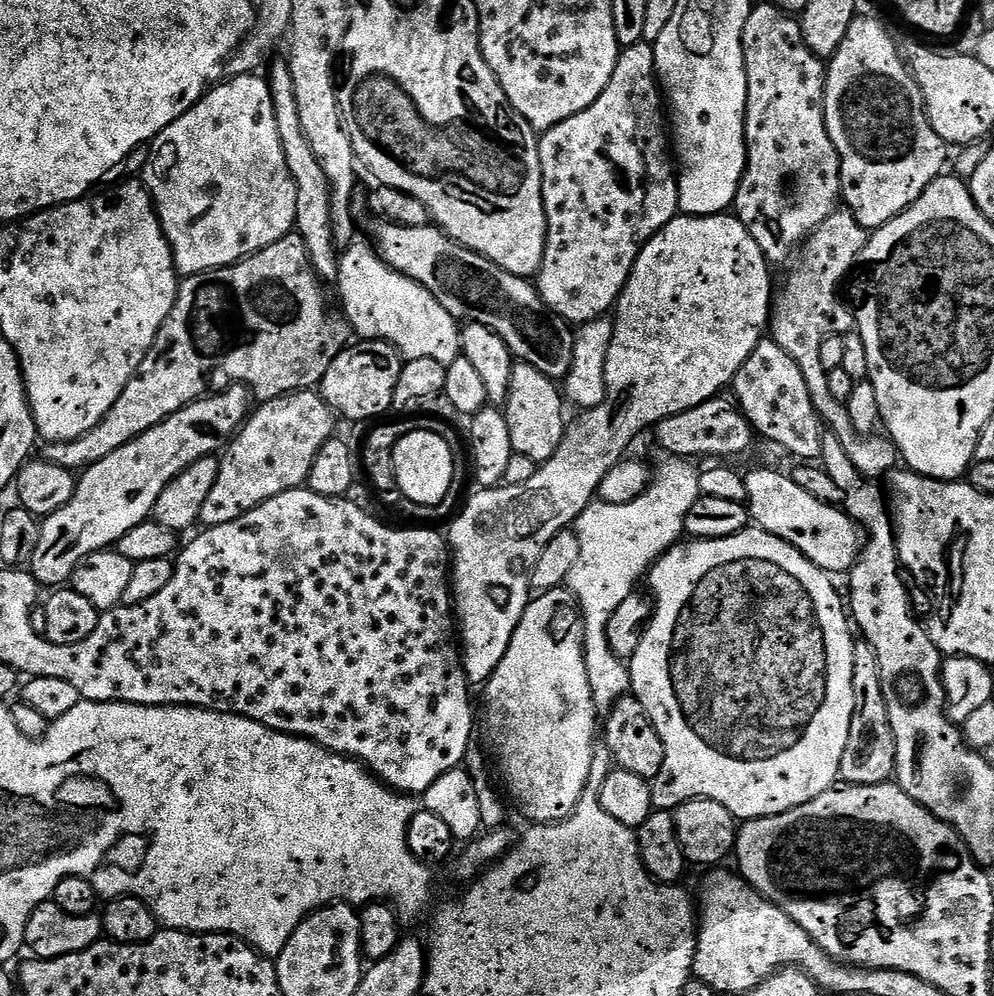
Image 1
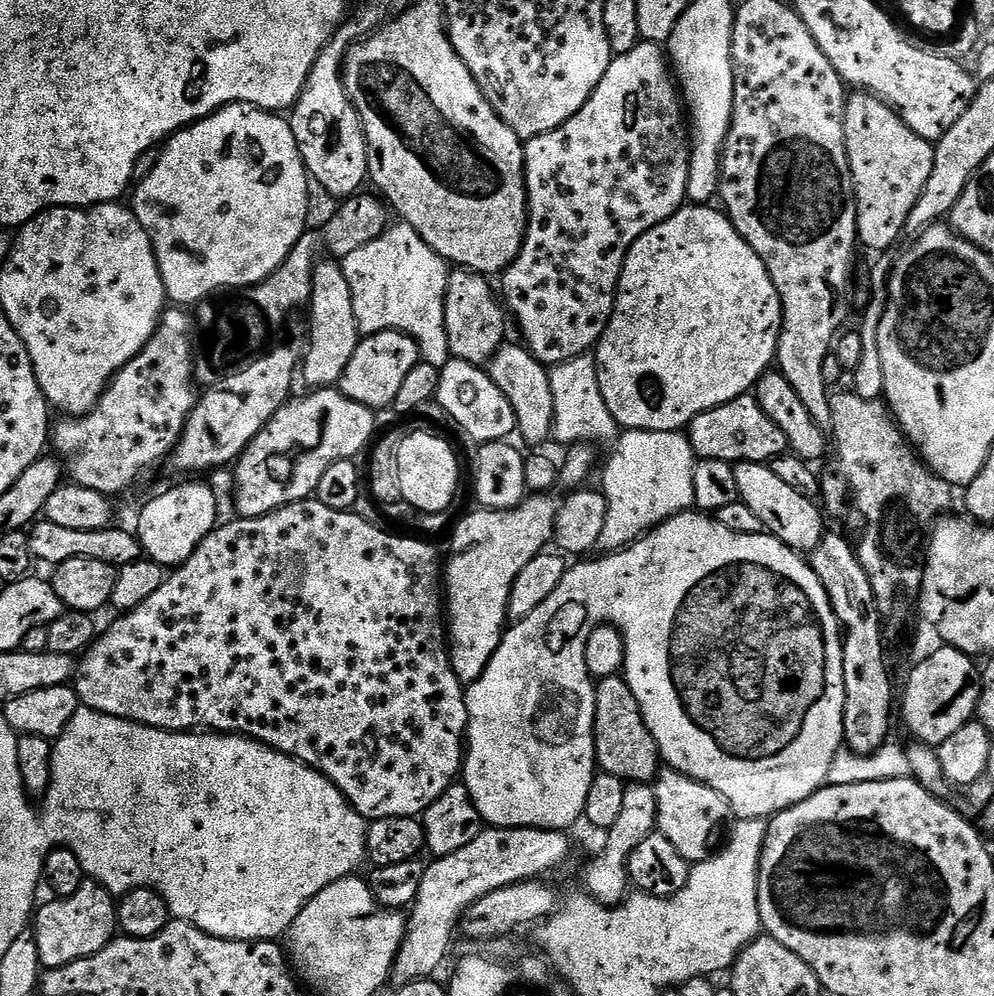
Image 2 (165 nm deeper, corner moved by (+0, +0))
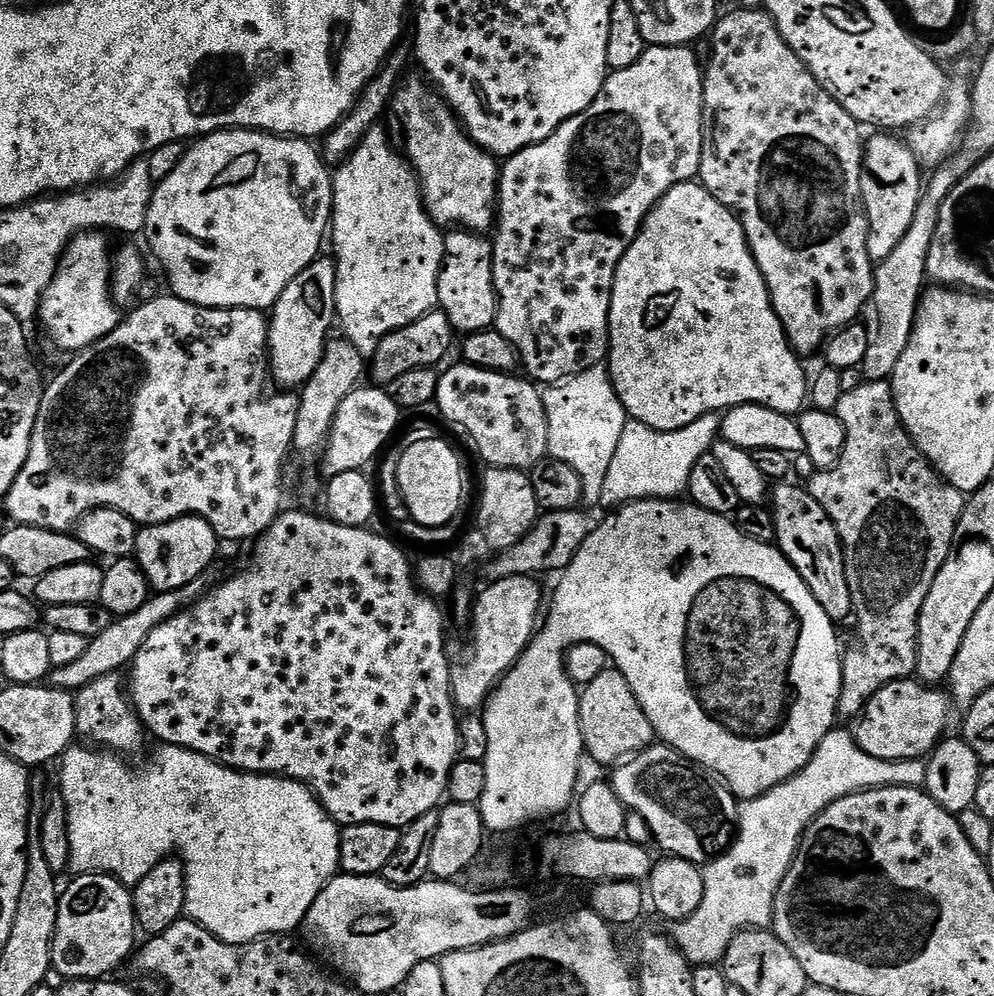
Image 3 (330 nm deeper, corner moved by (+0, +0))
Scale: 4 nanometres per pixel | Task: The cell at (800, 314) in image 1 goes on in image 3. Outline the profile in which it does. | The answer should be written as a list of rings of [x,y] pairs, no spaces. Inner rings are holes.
[[[877,380],[875,382],[866,382],[858,390],[853,392],[845,392],[844,397],[838,402],[836,407],[836,417],[844,424],[846,430],[846,446],[842,450],[842,458],[838,458],[838,462],[832,468],[813,471],[811,474],[812,481],[806,484],[809,494],[822,506],[822,510],[826,510],[826,514],[834,522],[834,526],[838,530],[838,538],[840,545],[844,551],[844,565],[846,566],[846,582],[850,586],[850,594],[852,595],[852,616],[856,620],[856,636],[860,639],[860,648],[856,648],[852,653],[843,657],[844,681],[842,682],[842,690],[840,691],[840,707],[839,715],[859,717],[864,711],[864,706],[872,695],[878,690],[882,690],[882,686],[886,686],[895,680],[909,679],[916,670],[916,639],[918,638],[918,618],[922,610],[922,602],[926,602],[926,594],[930,594],[930,586],[934,582],[934,578],[938,574],[938,570],[942,570],[942,566],[946,562],[946,558],[952,549],[952,539],[956,533],[958,526],[958,518],[964,509],[965,493],[960,492],[954,486],[944,483],[944,479],[940,477],[939,472],[933,468],[931,462],[920,453],[920,448],[913,440],[905,428],[904,423],[900,421],[900,415],[896,409],[896,403],[892,400],[892,386],[888,380]]]

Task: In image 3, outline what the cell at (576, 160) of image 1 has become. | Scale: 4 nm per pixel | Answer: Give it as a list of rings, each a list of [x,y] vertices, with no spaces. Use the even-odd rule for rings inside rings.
[[[658,46],[645,47],[642,58],[626,70],[612,72],[604,81],[598,98],[582,114],[570,118],[550,138],[538,142],[529,148],[523,148],[503,161],[500,169],[500,187],[498,189],[498,215],[494,221],[494,239],[492,240],[492,273],[496,287],[496,323],[495,331],[506,338],[516,348],[519,363],[537,385],[551,386],[568,380],[582,370],[605,363],[608,354],[608,319],[612,287],[618,266],[626,250],[640,233],[644,219],[656,204],[676,184],[687,184],[695,181],[700,174],[702,146],[704,145],[704,68],[702,60],[692,53],[691,47]]]

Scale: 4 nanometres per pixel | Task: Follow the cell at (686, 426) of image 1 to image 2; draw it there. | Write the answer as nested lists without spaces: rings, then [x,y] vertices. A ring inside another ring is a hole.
[[[752,394],[739,396],[714,410],[706,410],[702,414],[698,414],[689,422],[686,435],[693,453],[699,459],[724,460],[733,466],[745,462],[749,464],[768,464],[776,456],[785,455],[789,451],[786,434],[782,434],[782,430],[778,430],[778,426],[774,426],[774,422],[766,414],[766,410],[762,410],[762,406],[756,401],[755,395]]]

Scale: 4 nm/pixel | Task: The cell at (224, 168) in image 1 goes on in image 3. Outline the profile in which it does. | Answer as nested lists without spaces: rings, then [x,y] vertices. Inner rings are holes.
[[[233,128],[211,132],[209,136],[199,137],[184,153],[182,162],[174,166],[172,173],[159,181],[153,187],[152,201],[146,214],[146,222],[142,233],[143,239],[148,239],[148,248],[152,251],[154,259],[160,263],[162,271],[168,275],[168,284],[171,295],[182,298],[191,304],[206,306],[207,308],[259,308],[270,310],[278,302],[282,290],[306,270],[312,261],[321,255],[320,247],[325,247],[326,233],[330,228],[332,219],[332,178],[333,173],[328,172],[329,165],[319,151],[311,148],[309,141],[304,138],[285,138],[274,136],[259,130],[247,128]]]

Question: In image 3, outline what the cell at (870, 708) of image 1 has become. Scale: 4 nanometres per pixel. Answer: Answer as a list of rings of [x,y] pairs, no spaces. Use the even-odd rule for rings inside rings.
[[[780,482],[771,489],[770,511],[776,520],[776,538],[781,554],[798,570],[802,582],[818,598],[818,606],[826,610],[834,622],[852,616],[852,595],[846,582],[844,551],[838,538],[838,530],[822,506],[809,494],[807,487],[800,488],[793,482]]]

